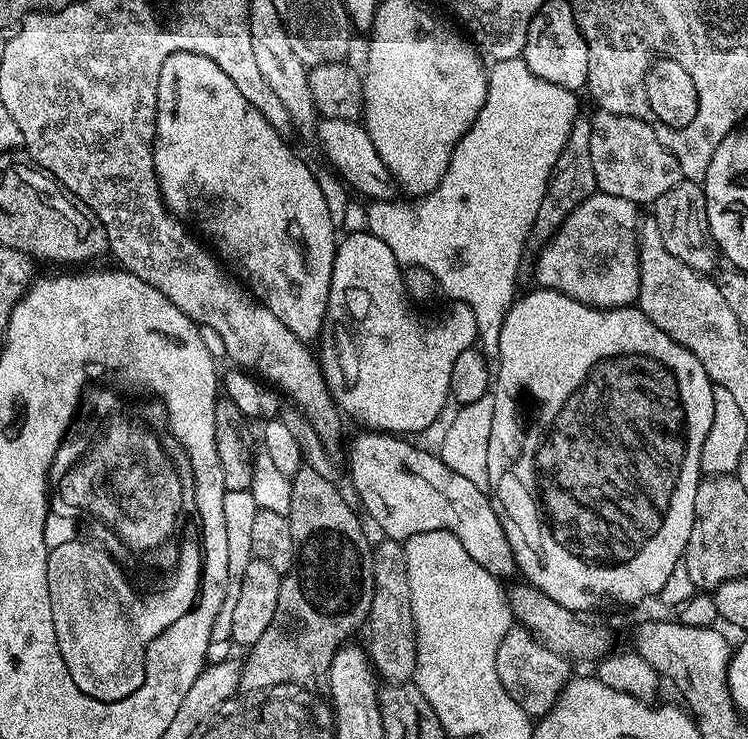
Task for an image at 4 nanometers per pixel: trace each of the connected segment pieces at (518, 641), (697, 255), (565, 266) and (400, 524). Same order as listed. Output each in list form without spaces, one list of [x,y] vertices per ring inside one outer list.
[[[513,626],[506,638],[502,638],[496,665],[498,682],[502,682],[506,694],[510,694],[510,698],[514,698],[514,702],[533,718],[545,716],[550,711],[570,679],[569,661],[546,647],[528,629],[519,626]]]
[[[681,179],[662,198],[658,198],[654,205],[654,219],[658,231],[662,234],[662,242],[674,258],[678,258],[690,270],[701,274],[712,274],[721,267],[722,257],[710,234],[710,226],[706,218],[706,194],[703,187],[695,180]]]
[[[597,191],[596,195],[586,198],[586,202],[579,204],[562,222],[562,226],[557,230],[556,235],[539,249],[540,257],[536,260],[536,284],[542,288],[548,288],[551,292],[561,292],[575,300],[581,300],[583,304],[589,304],[591,308],[626,308],[635,305],[640,298],[640,246],[638,243],[638,233],[642,223],[641,209],[634,202],[626,198],[614,198],[610,194]]]
[[[375,430],[361,431],[361,436],[352,440],[348,448],[348,472],[354,490],[360,499],[360,508],[368,511],[368,516],[384,531],[387,539],[401,542],[413,537],[414,534],[426,534],[430,530],[446,530],[458,538],[466,552],[470,554],[483,569],[492,576],[504,576],[517,571],[516,559],[510,550],[509,540],[502,530],[502,522],[496,513],[495,503],[487,491],[474,482],[462,478],[462,474],[454,474],[441,462],[435,451],[427,452],[424,448],[415,448],[411,439],[401,438],[396,434],[377,432]]]

